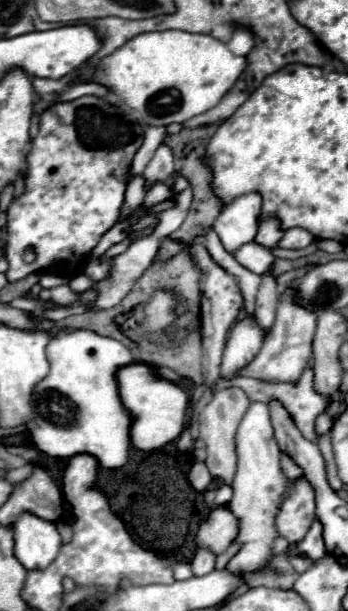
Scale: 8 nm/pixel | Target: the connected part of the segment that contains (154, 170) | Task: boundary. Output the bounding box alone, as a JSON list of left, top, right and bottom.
[143,145,175,187]

